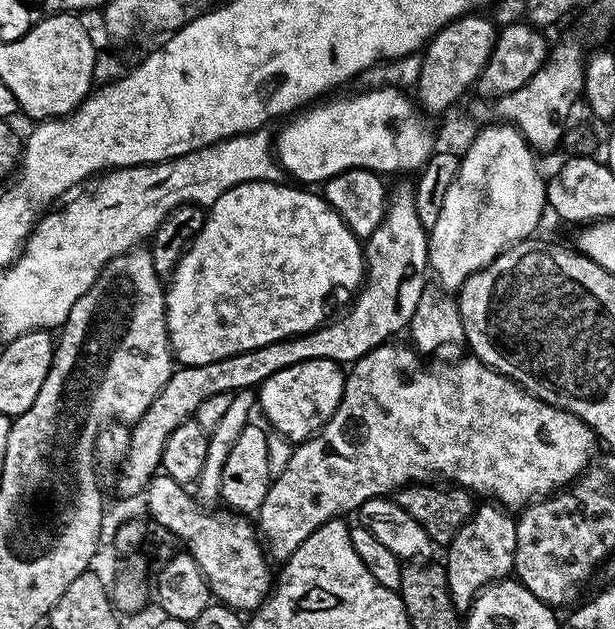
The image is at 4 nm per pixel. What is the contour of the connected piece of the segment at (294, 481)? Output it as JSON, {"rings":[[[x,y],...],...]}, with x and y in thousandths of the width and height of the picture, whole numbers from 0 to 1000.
{"rings":[[[646,545],[618,547],[615,553],[603,556],[572,579],[561,599],[561,618],[545,658],[538,658],[535,669],[504,700],[488,701],[478,711],[473,734],[467,734],[467,747],[460,747],[460,754],[444,758],[434,779],[434,792],[428,792],[428,804],[421,816],[421,825],[424,825],[421,846],[428,854],[428,865],[436,882],[446,892],[449,892],[447,889],[452,893],[468,890],[494,859],[506,855],[506,849],[512,849],[512,843],[519,843],[522,833],[559,822],[563,819],[559,814],[579,816],[590,804],[590,798],[631,790],[634,785],[644,784],[647,776],[659,776],[665,769],[722,766],[730,773],[754,776],[777,790],[782,787],[782,792],[793,792],[823,811],[846,811],[865,801],[868,795],[891,790],[894,787],[891,782],[915,774],[919,768],[924,771],[927,766],[937,765],[972,723],[974,695],[971,688],[951,676],[940,661],[870,634],[855,617],[839,610],[834,604],[826,604],[823,598],[811,595],[802,585],[792,583],[771,564],[758,563],[745,579],[730,579],[725,585],[717,585],[709,591],[707,587],[696,585],[683,572],[686,568],[663,545],[660,545],[662,548]]]}

